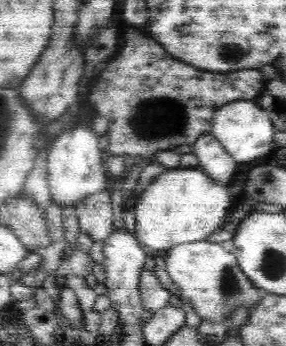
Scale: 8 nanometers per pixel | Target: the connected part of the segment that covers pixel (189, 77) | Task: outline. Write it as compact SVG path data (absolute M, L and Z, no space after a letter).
M136 27L126 30L123 42L120 53L109 60L109 64L102 71L97 72L99 80L94 82L94 87L92 91L88 91L86 99L90 105L94 105L98 116L108 120L106 134L109 146L104 149L108 157L130 155L136 160L143 160L142 167L155 161L152 157L158 151L175 151L179 145L194 144L202 134L210 133L214 115L219 107L236 100L258 97L259 92L264 92L268 81L259 69L246 68L224 73L192 69L190 65L168 55L160 43L150 39L147 31Z

